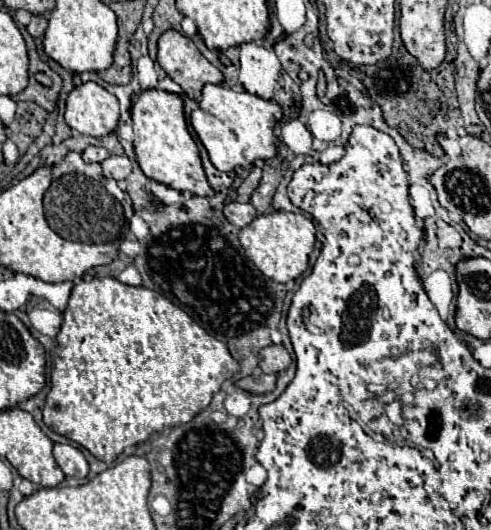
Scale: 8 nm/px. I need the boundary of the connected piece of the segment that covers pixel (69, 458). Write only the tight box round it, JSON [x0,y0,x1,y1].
[54,443,88,477]

